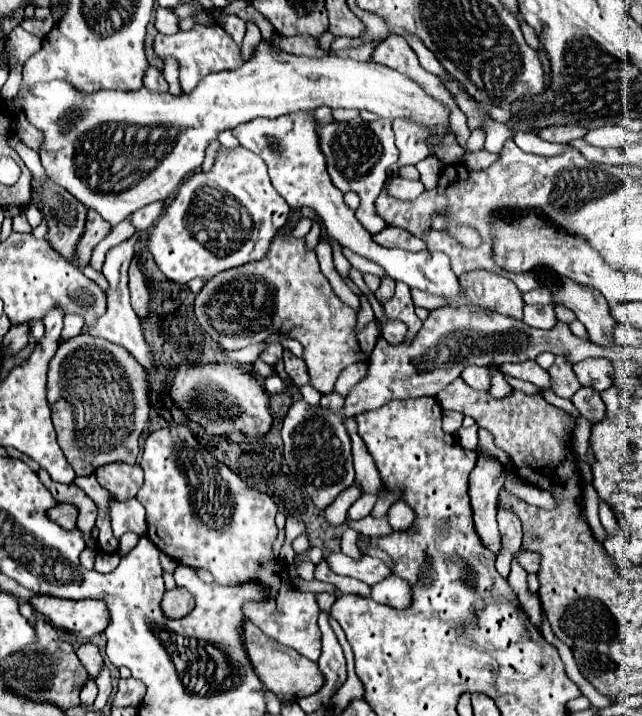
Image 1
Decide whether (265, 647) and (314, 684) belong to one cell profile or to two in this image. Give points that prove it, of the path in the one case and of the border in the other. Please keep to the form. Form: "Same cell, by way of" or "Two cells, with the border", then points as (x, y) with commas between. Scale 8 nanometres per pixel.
Same cell, by way of (287, 665)

